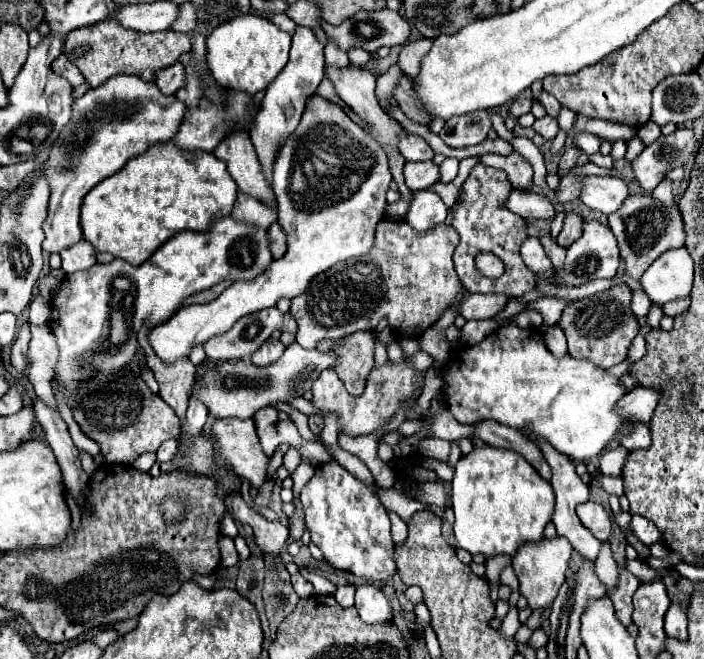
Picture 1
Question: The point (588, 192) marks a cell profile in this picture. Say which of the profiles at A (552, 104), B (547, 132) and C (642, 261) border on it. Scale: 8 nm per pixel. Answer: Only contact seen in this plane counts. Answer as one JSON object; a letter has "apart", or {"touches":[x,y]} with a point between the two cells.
{"A":"apart","B":"apart","C":{"touches":[620,207]}}

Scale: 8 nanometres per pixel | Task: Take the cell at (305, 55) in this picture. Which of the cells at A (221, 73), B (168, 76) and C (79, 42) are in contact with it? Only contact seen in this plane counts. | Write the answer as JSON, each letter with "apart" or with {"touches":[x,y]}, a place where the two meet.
{"A":{"touches":[284,65]},"B":"apart","C":"apart"}

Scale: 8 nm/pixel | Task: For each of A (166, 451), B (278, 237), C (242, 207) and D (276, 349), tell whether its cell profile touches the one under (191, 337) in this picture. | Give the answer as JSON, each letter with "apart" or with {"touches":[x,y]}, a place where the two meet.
{"A":"apart","B":{"touches":[286,241]},"C":{"touches":[276,214]},"D":"apart"}

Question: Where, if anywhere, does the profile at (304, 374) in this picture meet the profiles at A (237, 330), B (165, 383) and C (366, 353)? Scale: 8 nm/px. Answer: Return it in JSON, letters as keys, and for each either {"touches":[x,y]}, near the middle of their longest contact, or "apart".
{"A":{"touches":[234,360]},"B":{"touches":[193,384]},"C":{"touches":[336,358]}}

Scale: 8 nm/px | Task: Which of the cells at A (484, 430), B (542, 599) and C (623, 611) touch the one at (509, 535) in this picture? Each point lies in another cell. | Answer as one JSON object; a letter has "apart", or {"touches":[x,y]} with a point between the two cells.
{"A":{"touches":[523,457]},"B":{"touches":[524,543]},"C":"apart"}

